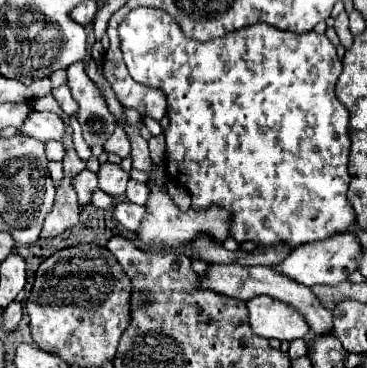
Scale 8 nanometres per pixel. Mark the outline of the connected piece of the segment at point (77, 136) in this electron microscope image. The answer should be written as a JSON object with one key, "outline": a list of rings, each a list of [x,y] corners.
{"outline":[[[74,116],[70,117],[70,125],[73,129],[73,144],[77,154],[82,158],[84,161],[87,161],[91,155],[91,149],[85,143],[85,140],[82,135],[82,128],[78,122],[78,119]]]}

